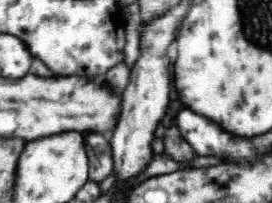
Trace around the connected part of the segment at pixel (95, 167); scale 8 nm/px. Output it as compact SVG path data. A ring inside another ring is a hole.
M80 131L89 160L89 180L105 180L113 172L112 147L109 136L100 131Z

